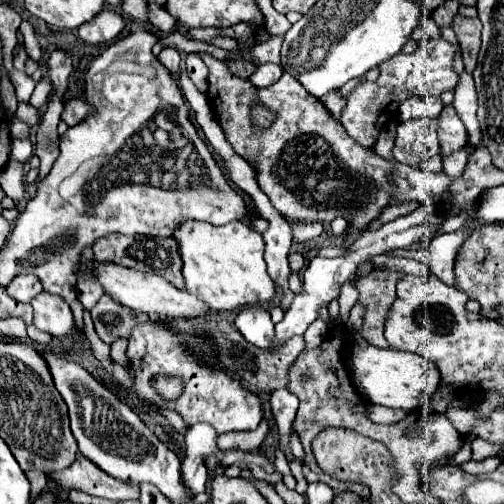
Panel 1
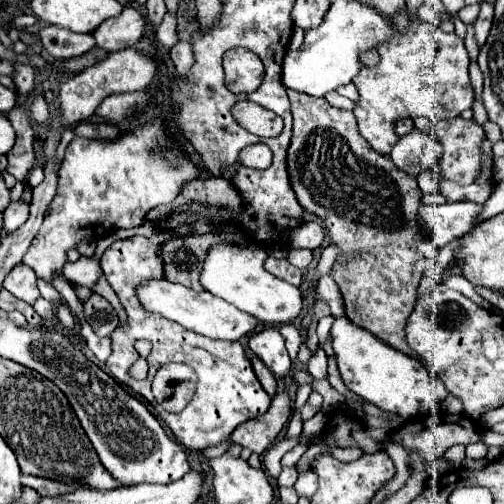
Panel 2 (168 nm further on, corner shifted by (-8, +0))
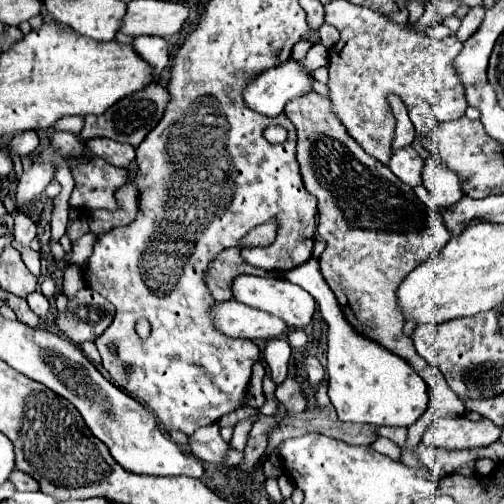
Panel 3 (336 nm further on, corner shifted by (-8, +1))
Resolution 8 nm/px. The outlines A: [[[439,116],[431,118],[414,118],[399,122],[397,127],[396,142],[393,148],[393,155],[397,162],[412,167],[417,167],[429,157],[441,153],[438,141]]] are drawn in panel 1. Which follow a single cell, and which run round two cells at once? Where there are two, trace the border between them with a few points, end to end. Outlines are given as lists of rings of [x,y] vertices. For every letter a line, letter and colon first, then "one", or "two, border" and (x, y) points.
A: one

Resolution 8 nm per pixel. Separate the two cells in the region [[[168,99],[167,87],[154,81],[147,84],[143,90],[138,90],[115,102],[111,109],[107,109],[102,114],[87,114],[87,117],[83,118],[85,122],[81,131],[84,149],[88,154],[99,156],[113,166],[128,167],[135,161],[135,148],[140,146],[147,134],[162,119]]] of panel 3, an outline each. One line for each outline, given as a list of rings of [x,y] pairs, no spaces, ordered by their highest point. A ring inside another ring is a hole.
[[[156,81],[151,82],[143,90],[138,90],[115,102],[111,109],[107,109],[102,114],[87,114],[87,117],[83,118],[85,122],[81,131],[81,138],[84,139],[84,142],[92,138],[108,138],[112,141],[131,144],[135,149],[140,146],[147,134],[162,119],[168,99],[167,87],[165,88]]]
[[[92,138],[84,142],[84,149],[90,155],[99,156],[113,166],[128,167],[135,161],[136,151],[131,144],[112,141],[108,138]]]

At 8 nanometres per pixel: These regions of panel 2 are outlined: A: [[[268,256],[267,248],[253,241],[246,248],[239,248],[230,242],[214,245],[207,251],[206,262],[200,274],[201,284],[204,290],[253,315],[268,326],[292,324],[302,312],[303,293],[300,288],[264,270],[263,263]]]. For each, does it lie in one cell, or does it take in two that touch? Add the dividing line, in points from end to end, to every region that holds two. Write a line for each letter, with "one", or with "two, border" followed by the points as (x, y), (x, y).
A: one

